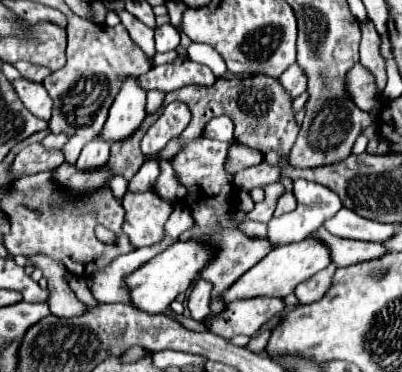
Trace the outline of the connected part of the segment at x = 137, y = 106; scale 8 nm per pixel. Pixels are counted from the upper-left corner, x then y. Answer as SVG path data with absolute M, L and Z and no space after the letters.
M129 78L123 82L99 136L109 144L123 142L139 130L145 116L145 92L135 88L135 78Z

